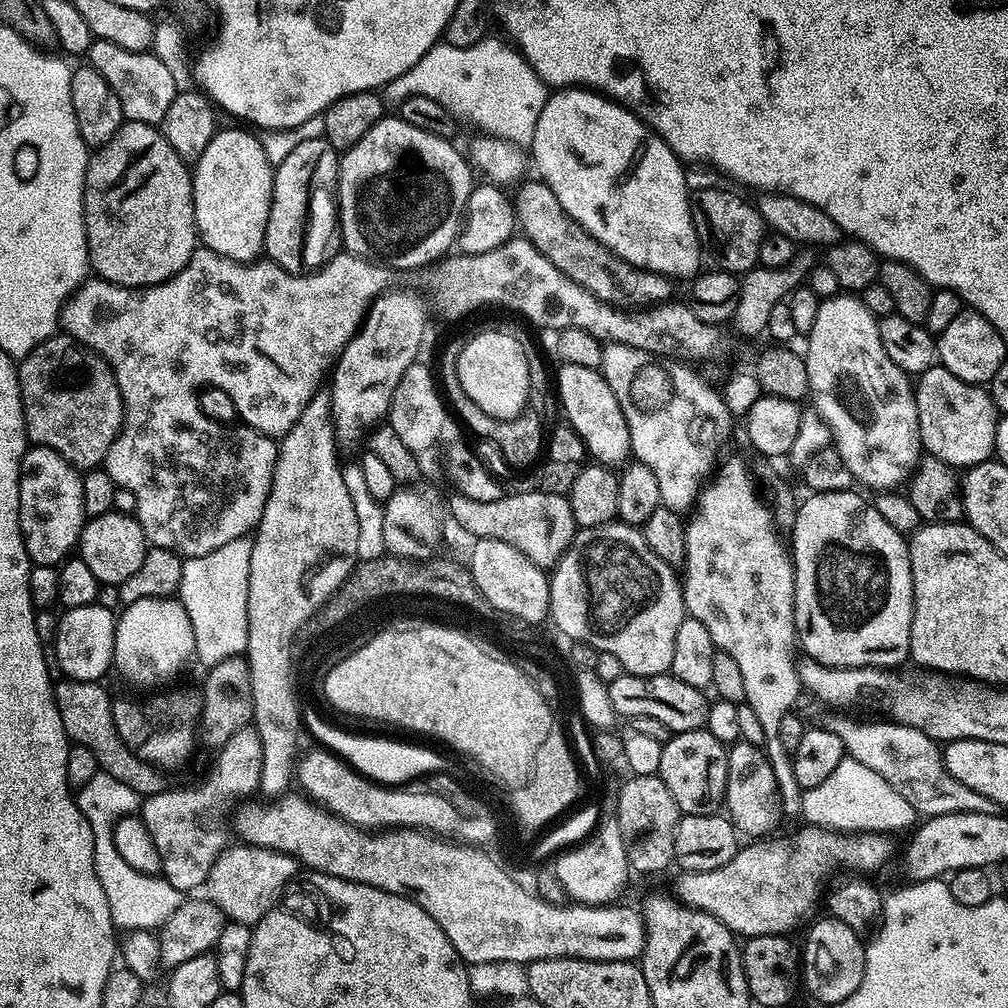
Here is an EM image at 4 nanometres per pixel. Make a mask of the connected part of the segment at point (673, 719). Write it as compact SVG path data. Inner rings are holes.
M624 673L608 686L608 690L617 717L652 718L674 734L703 727L708 719L710 702L706 700L706 694L699 688L687 686L671 674L634 676Z

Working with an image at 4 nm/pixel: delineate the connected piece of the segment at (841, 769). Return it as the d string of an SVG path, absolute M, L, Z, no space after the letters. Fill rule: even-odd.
M849 756L821 785L801 793L800 814L811 827L827 828L842 834L893 834L908 827L911 829L918 820L917 812L902 794L880 774Z

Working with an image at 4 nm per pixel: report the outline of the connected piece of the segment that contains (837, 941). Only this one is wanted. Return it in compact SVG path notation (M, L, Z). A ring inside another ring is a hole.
M829 914L824 918L813 922L804 940L804 988L818 1003L835 1006L850 998L850 994L858 990L858 982L862 982L865 941L860 940L861 933L846 926L846 922Z

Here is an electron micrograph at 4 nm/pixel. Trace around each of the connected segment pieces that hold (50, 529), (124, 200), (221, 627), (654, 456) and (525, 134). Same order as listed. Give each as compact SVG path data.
M32 446L24 453L20 463L20 537L24 540L26 554L33 565L59 565L79 545L80 529L86 520L80 478L81 473L77 469L48 448Z
M125 120L120 129L102 147L95 149L88 157L88 169L84 175L84 229L88 239L88 263L91 271L99 279L108 280L111 284L119 284L121 288L150 288L153 284L162 284L176 276L188 265L188 260L198 247L198 233L194 218L194 194L192 193L192 172L189 165L174 150L164 137L163 131L157 125L146 122Z
M241 538L234 542L226 542L226 546L210 554L193 556L183 561L178 599L184 605L192 627L196 643L195 659L200 659L204 666L221 664L223 660L239 657L247 650L247 590L250 582L251 550L252 540Z
M628 412L626 426L632 424L631 455L653 471L658 482L661 505L683 513L693 505L699 495L702 481L709 475L709 453L702 451L700 454L694 454L689 449L690 440L668 440L668 444L660 444L660 420L664 420L664 416L636 416L636 412Z
M491 38L479 40L474 46L465 48L438 42L425 56L418 58L416 65L406 70L406 74L386 85L386 93L388 92L389 96L387 99L399 102L408 96L434 98L434 102L438 102L457 117L465 116L470 123L477 124L480 127L477 129L487 135L508 140L517 146L531 145L538 118L542 114L542 106L546 106L550 92L539 74L528 65L528 61L511 43L508 44Z

